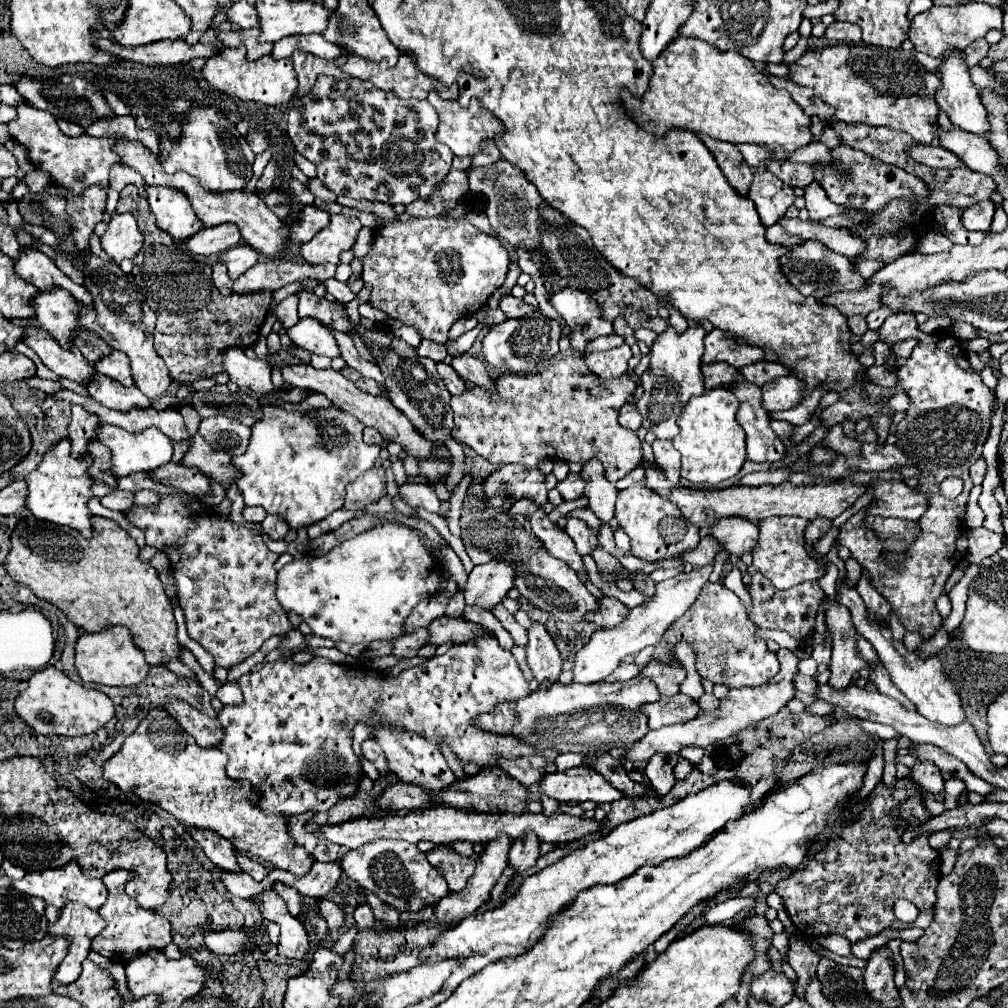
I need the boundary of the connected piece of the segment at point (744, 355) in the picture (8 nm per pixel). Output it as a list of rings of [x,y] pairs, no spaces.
[[[713,328],[705,336],[705,354],[703,364],[715,364],[715,362],[727,362],[735,368],[743,368],[749,364],[757,364],[765,360],[765,352],[759,346],[751,346],[741,338],[729,336],[723,330]]]

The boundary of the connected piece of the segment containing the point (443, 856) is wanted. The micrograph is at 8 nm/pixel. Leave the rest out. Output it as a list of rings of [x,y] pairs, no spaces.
[[[437,846],[437,850],[427,852],[427,860],[447,880],[451,892],[459,892],[475,872],[475,860],[457,854],[451,846]]]

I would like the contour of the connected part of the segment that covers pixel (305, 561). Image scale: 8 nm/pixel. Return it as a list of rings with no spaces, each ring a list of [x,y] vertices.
[[[383,524],[373,530],[361,532],[351,540],[341,542],[333,550],[321,556],[295,558],[285,564],[277,574],[277,600],[283,610],[295,612],[307,622],[315,636],[329,638],[333,642],[373,642],[373,640],[409,640],[403,634],[403,622],[409,612],[427,596],[439,592],[439,564],[419,542],[417,534],[401,524]]]

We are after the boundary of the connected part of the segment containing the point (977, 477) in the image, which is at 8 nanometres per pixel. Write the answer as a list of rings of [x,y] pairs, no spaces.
[[[981,456],[981,458],[971,466],[971,480],[973,480],[973,484],[981,484],[983,478],[985,478],[985,472],[987,472],[987,462],[985,462],[985,458]]]

